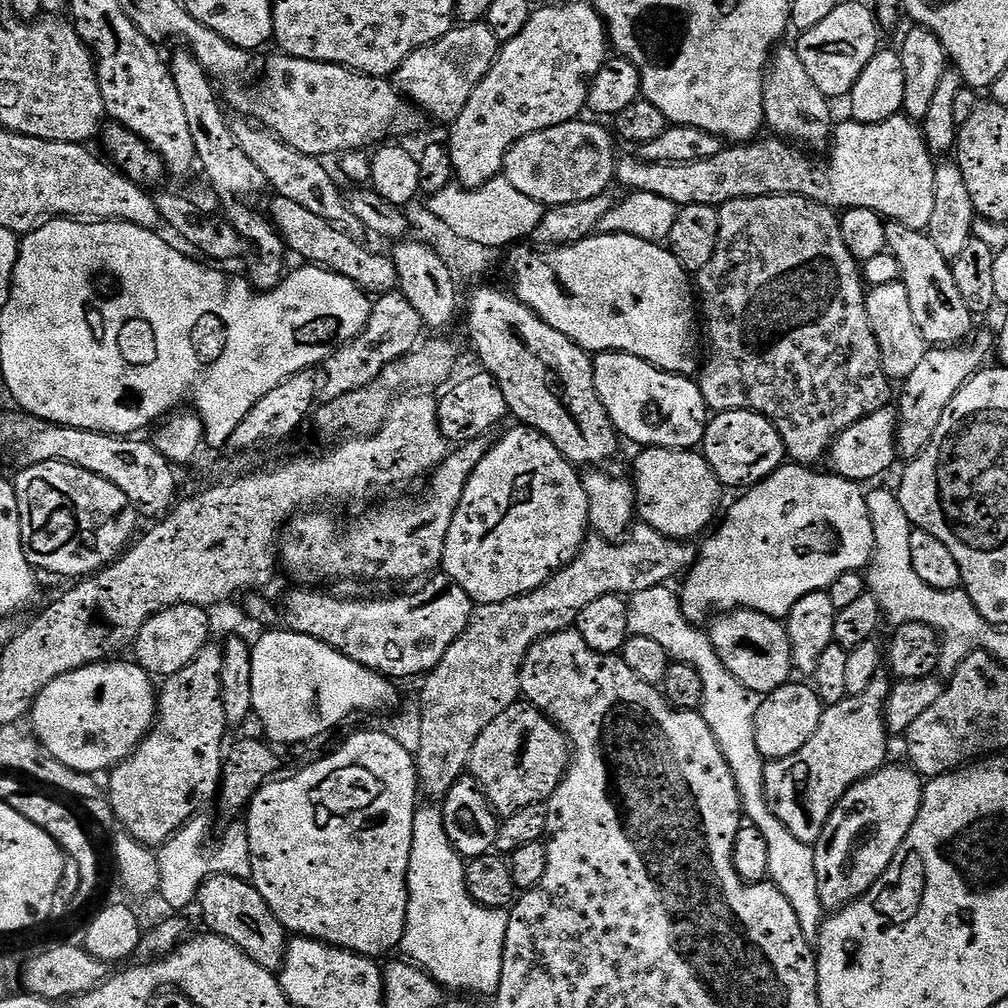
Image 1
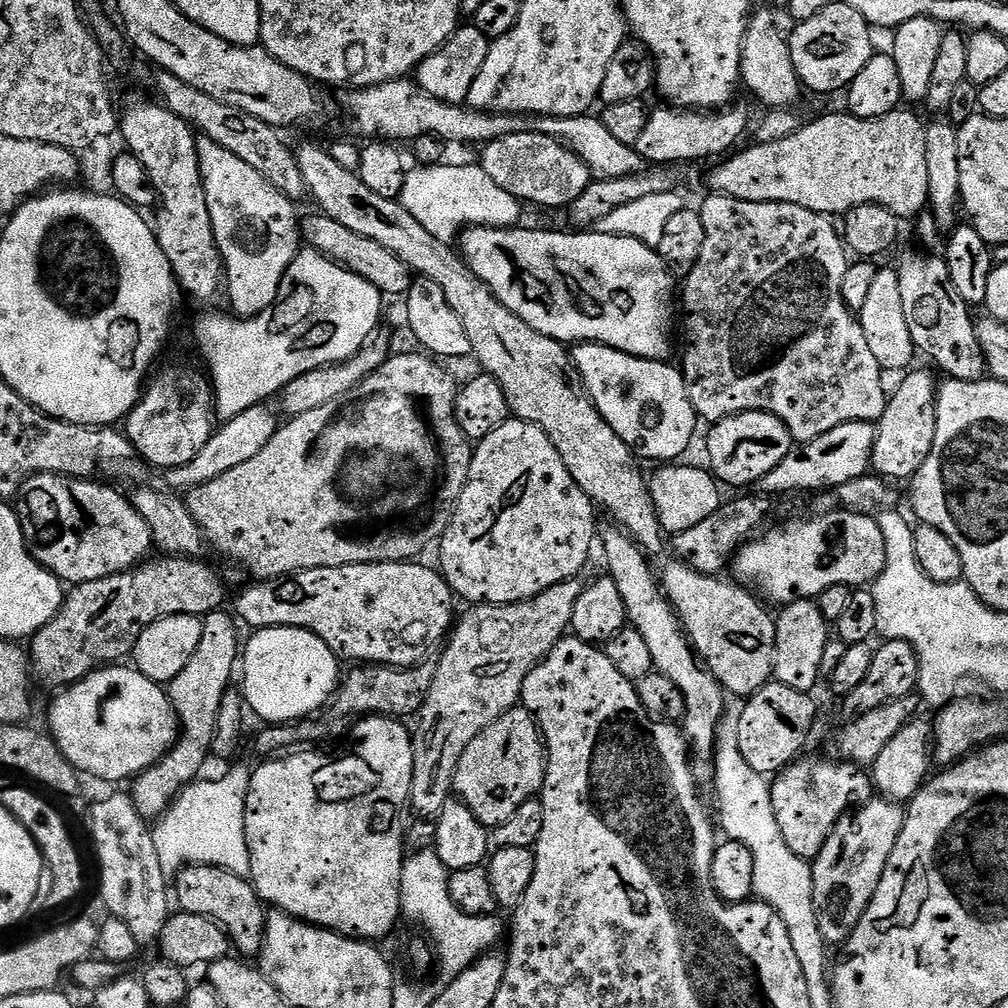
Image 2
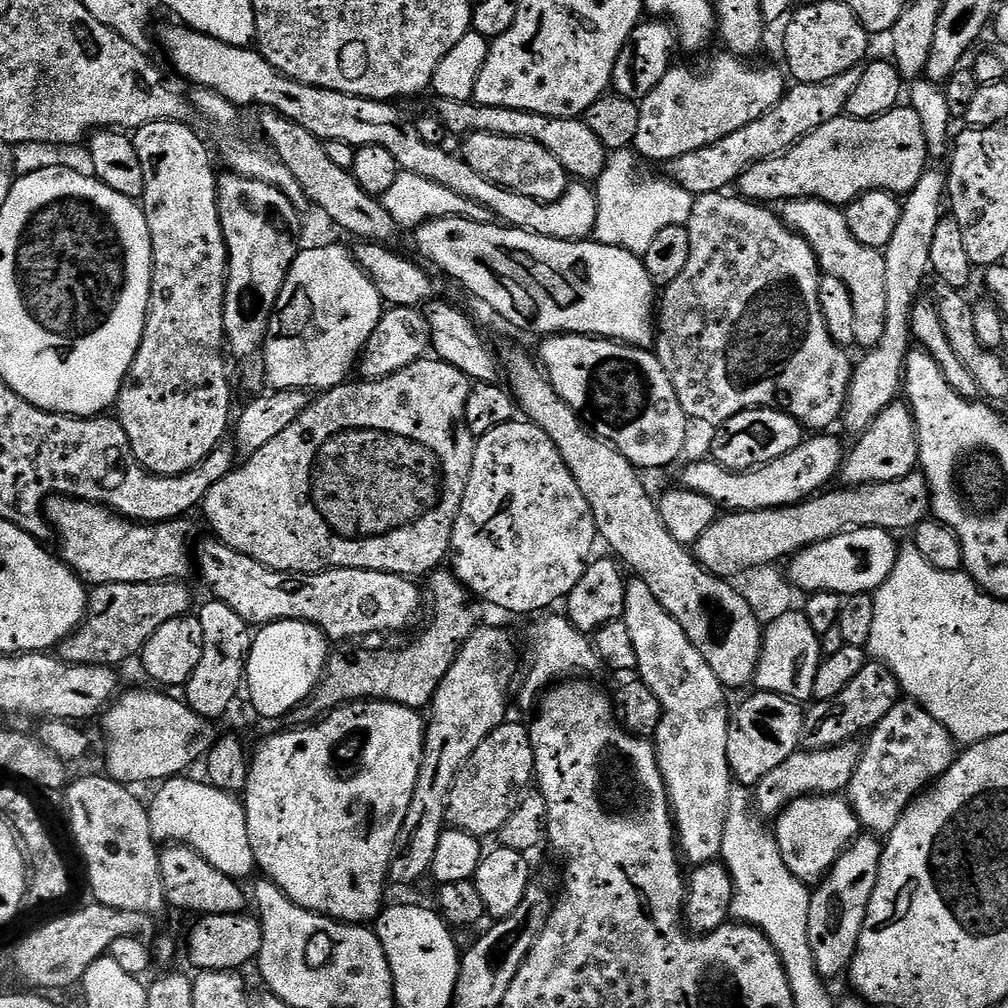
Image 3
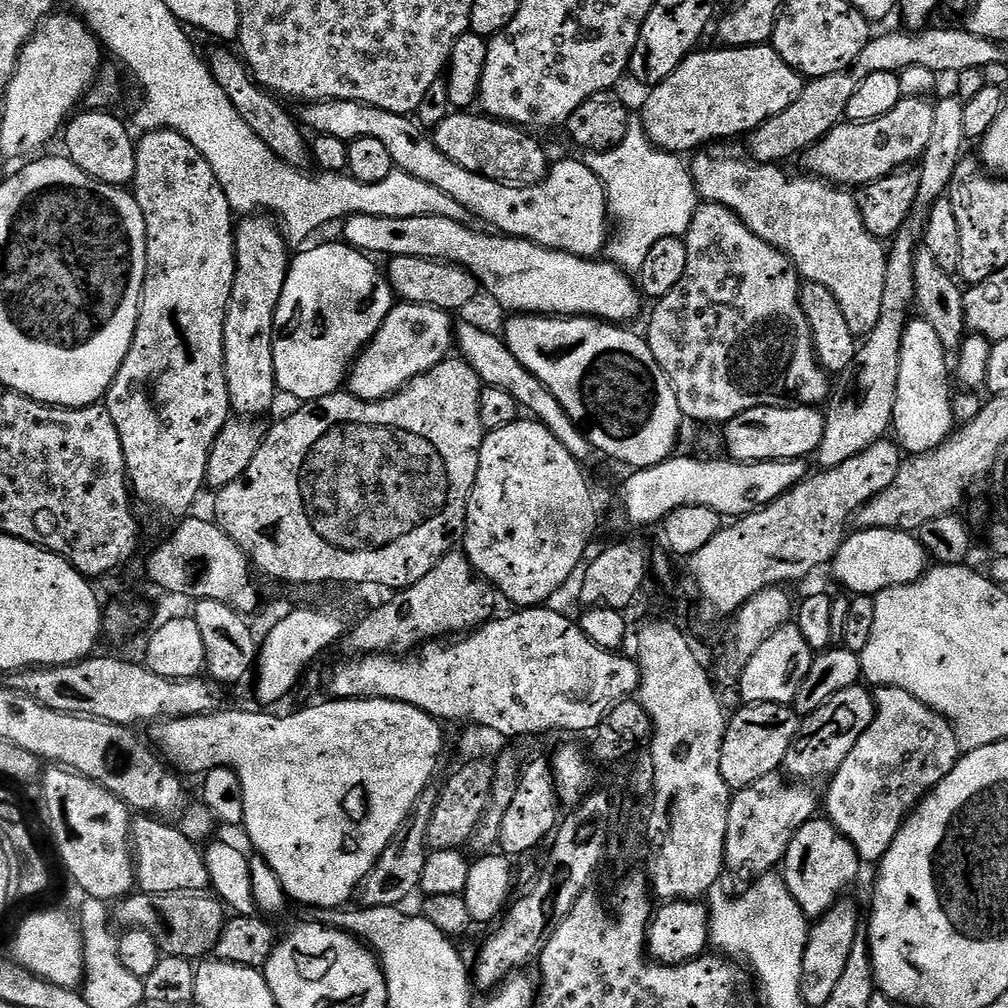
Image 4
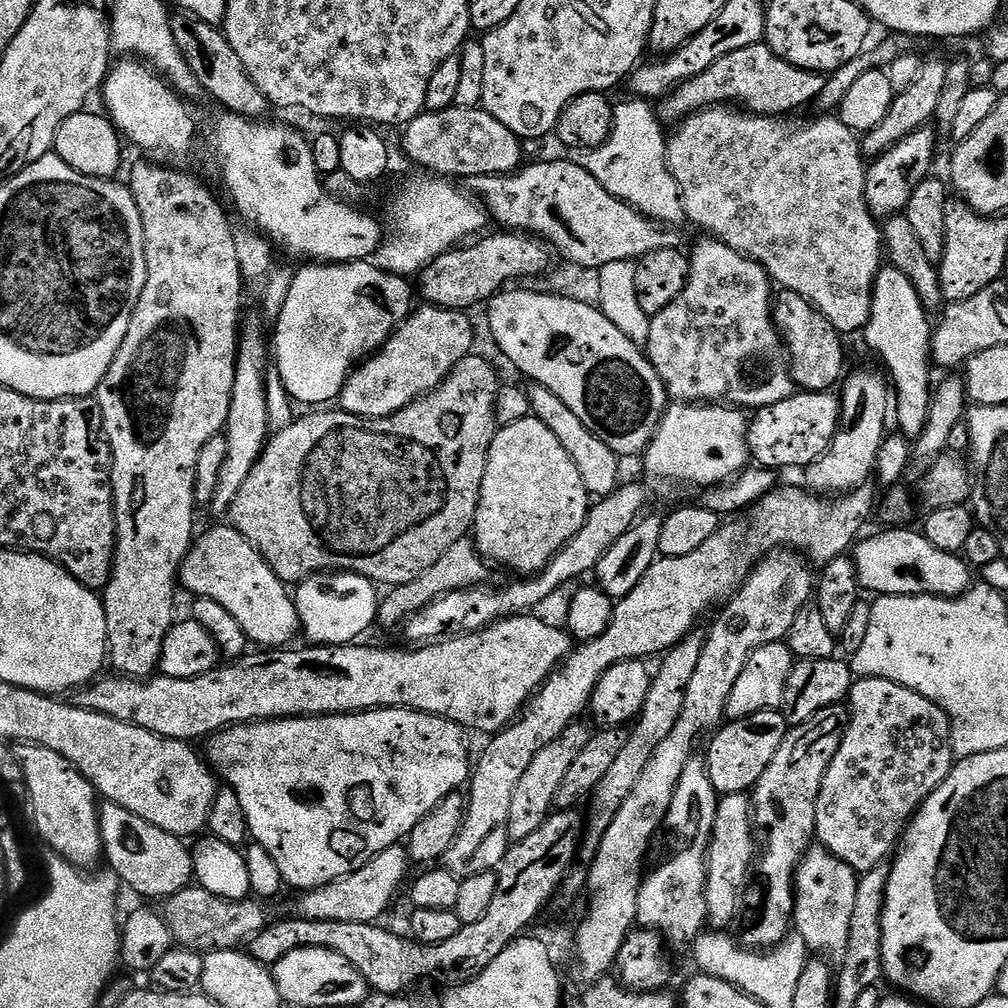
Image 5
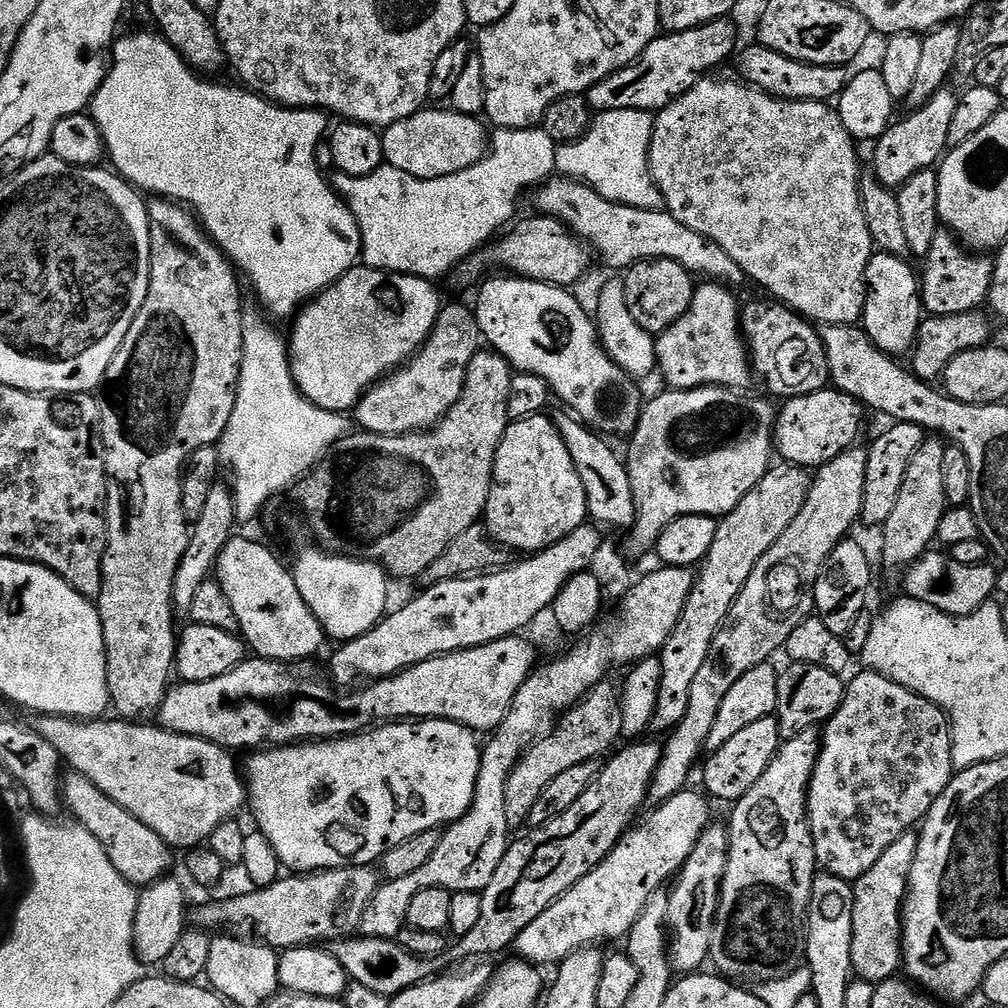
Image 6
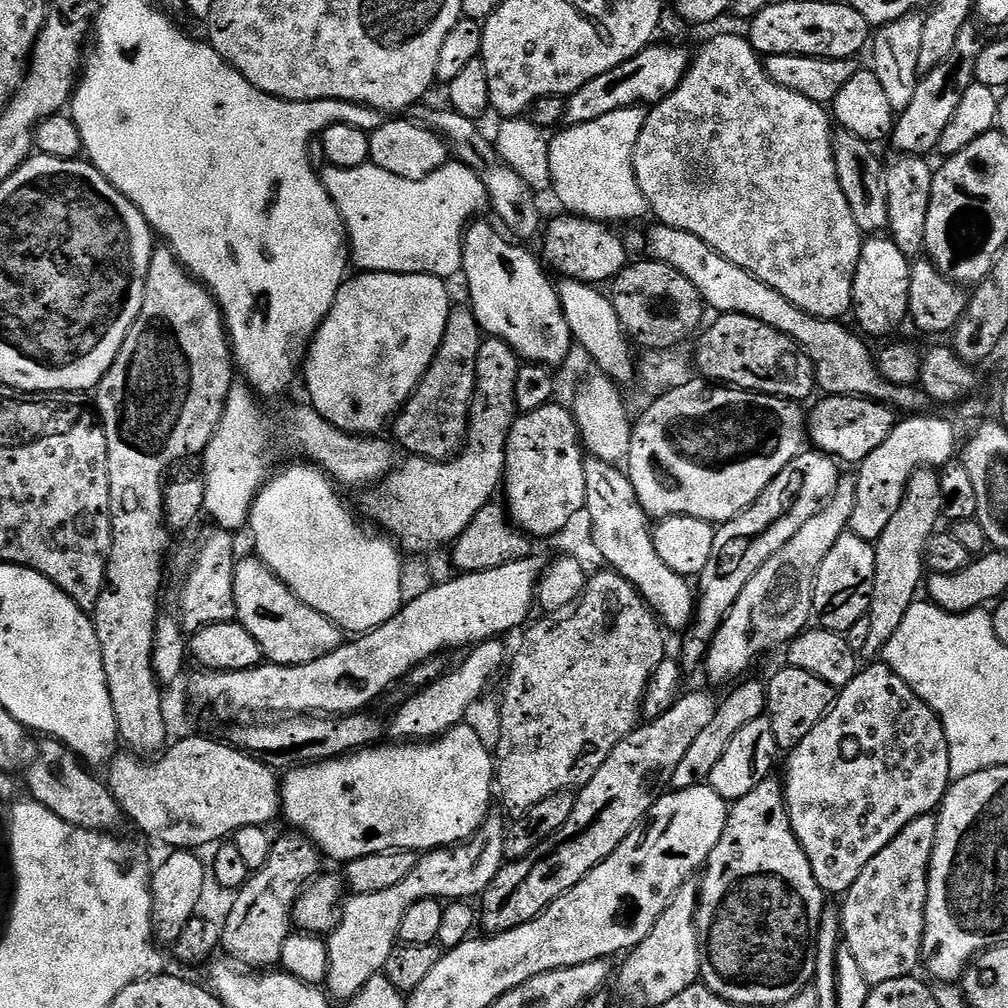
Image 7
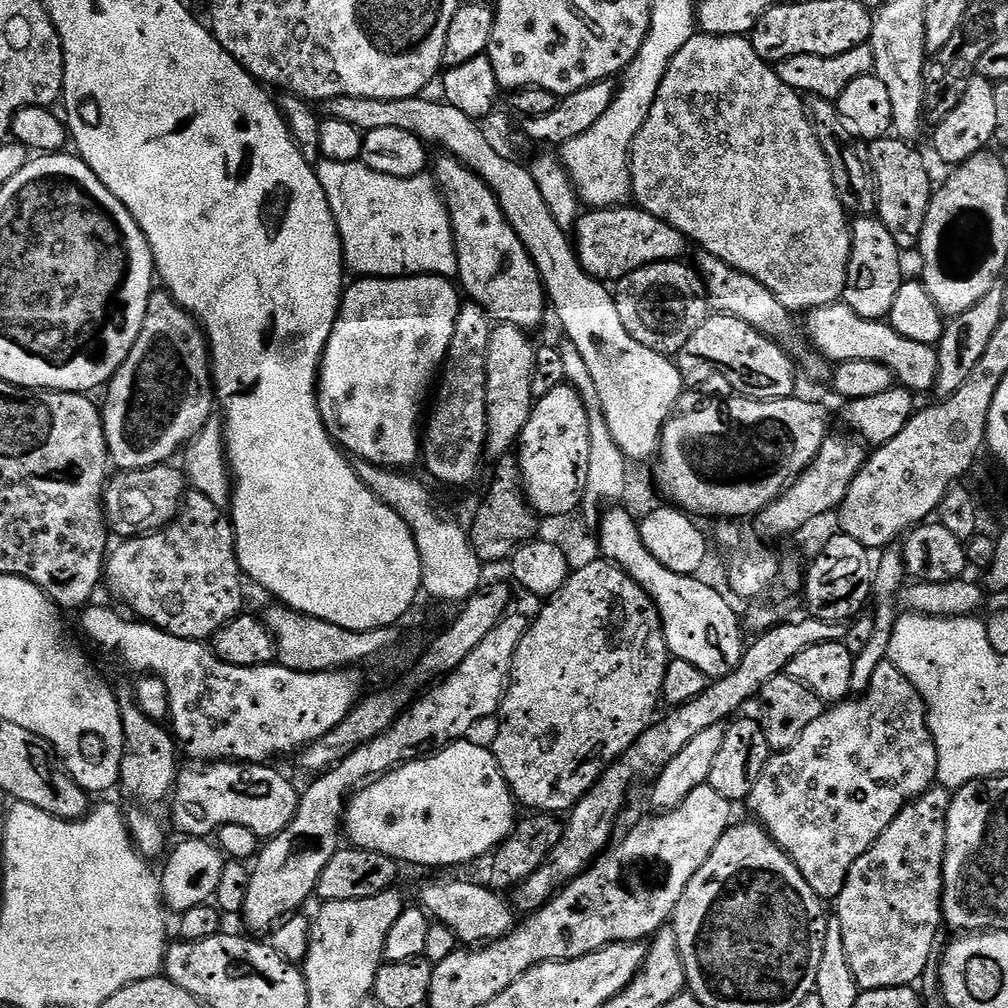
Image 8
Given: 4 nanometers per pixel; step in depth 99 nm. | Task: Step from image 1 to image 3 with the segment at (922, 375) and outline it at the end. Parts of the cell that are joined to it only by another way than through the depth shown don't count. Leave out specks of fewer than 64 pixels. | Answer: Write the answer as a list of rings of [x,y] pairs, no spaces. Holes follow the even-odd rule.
[[[893,402],[878,414],[878,418],[864,432],[859,433],[856,445],[851,445],[839,479],[845,485],[894,482],[917,471],[920,463],[920,438],[916,432],[916,419],[911,407],[904,402]]]

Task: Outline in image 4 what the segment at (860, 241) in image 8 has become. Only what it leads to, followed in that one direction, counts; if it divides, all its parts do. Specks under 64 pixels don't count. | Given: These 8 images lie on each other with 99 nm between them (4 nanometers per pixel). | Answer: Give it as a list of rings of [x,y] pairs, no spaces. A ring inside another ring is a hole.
[[[923,318],[909,319],[902,334],[891,431],[894,433],[895,443],[899,444],[905,453],[913,456],[936,448],[949,439],[954,431],[952,418],[954,392],[953,389],[948,389],[950,360],[944,356],[947,356],[946,350],[942,342],[938,342],[938,334],[934,334],[930,322]]]

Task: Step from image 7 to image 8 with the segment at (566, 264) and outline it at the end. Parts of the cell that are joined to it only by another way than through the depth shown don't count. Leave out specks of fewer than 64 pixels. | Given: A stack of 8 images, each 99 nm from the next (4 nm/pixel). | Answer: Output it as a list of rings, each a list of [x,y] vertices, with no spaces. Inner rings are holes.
[[[639,206],[618,208],[594,208],[579,213],[574,225],[574,251],[580,259],[582,270],[601,282],[618,282],[634,270],[647,264],[657,264],[667,260],[683,261],[684,251],[690,242],[681,232],[674,230],[662,218],[654,218]]]

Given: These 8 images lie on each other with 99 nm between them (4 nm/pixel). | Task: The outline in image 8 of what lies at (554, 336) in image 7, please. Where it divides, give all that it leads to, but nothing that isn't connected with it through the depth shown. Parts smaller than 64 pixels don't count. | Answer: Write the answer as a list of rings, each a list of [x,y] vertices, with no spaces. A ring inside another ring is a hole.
[[[441,155],[434,179],[448,206],[458,258],[458,284],[469,301],[480,304],[493,321],[533,330],[544,320],[546,293],[534,262],[506,222],[495,194],[460,160]]]

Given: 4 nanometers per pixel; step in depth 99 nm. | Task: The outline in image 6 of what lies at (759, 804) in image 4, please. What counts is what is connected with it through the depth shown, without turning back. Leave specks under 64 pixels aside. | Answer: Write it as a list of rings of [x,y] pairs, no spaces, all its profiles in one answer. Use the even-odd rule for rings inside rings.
[[[709,823],[698,838],[690,858],[671,885],[673,888],[672,892],[670,891],[670,959],[677,973],[691,974],[701,971],[709,959],[714,943],[716,907],[720,905],[720,887],[726,874],[727,861],[727,823]]]

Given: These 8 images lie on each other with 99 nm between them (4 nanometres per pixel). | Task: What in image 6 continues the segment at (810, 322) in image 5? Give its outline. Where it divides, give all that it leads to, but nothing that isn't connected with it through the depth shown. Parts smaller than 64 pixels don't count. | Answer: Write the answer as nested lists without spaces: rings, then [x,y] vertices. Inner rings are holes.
[[[772,298],[763,299],[745,303],[740,313],[740,331],[750,353],[753,373],[764,376],[773,397],[805,396],[829,387],[828,359],[819,331],[788,305]]]

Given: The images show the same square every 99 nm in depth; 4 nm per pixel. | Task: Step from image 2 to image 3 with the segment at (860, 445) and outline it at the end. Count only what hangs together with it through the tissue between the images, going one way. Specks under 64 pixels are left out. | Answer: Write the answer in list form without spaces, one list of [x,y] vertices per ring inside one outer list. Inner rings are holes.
[[[816,434],[811,438],[801,440],[800,445],[786,454],[782,458],[774,458],[774,462],[764,464],[761,468],[752,468],[749,472],[731,472],[726,466],[722,466],[711,458],[696,460],[693,464],[688,464],[681,474],[679,483],[685,488],[702,494],[710,498],[721,509],[728,512],[745,512],[746,510],[766,510],[767,508],[785,508],[791,504],[799,504],[808,497],[817,495],[821,490],[827,489],[829,485],[839,477],[841,468],[844,467],[846,459],[846,444],[832,434]]]

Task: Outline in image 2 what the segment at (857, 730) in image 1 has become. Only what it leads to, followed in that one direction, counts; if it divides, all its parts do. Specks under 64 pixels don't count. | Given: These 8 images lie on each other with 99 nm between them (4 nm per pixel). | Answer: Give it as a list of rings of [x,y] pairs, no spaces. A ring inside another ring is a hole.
[[[797,759],[788,765],[771,781],[772,801],[774,802],[774,818],[778,818],[778,826],[782,826],[782,838],[786,838],[786,846],[798,854],[798,858],[809,862],[815,860],[822,850],[826,838],[834,830],[836,823],[849,811],[848,804],[859,806],[874,796],[874,785],[869,773],[863,767],[847,762],[835,764],[832,760]]]

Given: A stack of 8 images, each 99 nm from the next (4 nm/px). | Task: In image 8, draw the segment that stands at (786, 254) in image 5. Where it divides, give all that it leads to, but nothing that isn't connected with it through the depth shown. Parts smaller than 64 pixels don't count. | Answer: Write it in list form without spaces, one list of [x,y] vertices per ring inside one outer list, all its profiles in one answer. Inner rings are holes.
[[[697,34],[690,38],[690,42],[686,42],[686,46],[682,46],[682,50],[678,50],[678,54],[674,54],[660,83],[654,106],[650,106],[650,114],[646,114],[646,122],[642,122],[642,130],[638,130],[634,138],[628,169],[632,175],[632,196],[639,207],[654,214],[654,218],[662,218],[662,222],[674,226],[674,230],[681,232],[695,247],[697,244],[697,249],[714,254],[714,258],[726,262],[734,270],[750,274],[750,278],[762,282],[762,286],[766,286],[766,290],[770,290],[770,294],[774,294],[774,298],[778,298],[778,302],[782,302],[789,312],[807,314],[813,308],[837,303],[843,297],[852,249],[849,213],[845,212],[838,198],[838,190],[834,190],[830,162],[826,162],[822,146],[818,146],[812,118],[801,93],[786,86],[786,82],[778,78],[775,67],[760,57],[748,36]]]

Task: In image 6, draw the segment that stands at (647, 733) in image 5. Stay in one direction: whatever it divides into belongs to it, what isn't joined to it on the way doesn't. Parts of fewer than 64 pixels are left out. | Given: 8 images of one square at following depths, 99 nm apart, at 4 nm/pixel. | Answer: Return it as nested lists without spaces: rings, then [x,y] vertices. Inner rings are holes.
[[[777,463],[769,467],[758,486],[754,486],[754,490],[750,490],[750,494],[746,494],[746,498],[742,498],[742,502],[717,523],[714,542],[695,573],[690,598],[686,598],[678,626],[674,626],[658,653],[662,662],[662,683],[658,686],[658,702],[654,706],[653,733],[671,733],[682,718],[686,718],[694,678],[706,662],[706,654],[710,654],[710,646],[726,614],[730,614],[730,606],[734,606],[742,586],[746,586],[746,578],[750,578],[762,554],[766,554],[766,550],[786,534],[786,526],[798,518],[798,510],[802,510],[806,502],[809,483],[810,476],[805,469]]]

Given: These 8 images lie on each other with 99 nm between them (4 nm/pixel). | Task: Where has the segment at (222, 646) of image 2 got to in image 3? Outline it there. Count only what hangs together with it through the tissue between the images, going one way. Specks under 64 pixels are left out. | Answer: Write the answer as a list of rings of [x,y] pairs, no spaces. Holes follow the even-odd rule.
[[[209,599],[209,604],[198,612],[204,631],[202,642],[202,658],[198,658],[198,666],[194,666],[194,674],[190,674],[186,685],[186,703],[209,722],[219,721],[226,714],[226,706],[241,691],[246,680],[248,667],[248,651],[252,649],[253,629],[230,606],[220,600]]]

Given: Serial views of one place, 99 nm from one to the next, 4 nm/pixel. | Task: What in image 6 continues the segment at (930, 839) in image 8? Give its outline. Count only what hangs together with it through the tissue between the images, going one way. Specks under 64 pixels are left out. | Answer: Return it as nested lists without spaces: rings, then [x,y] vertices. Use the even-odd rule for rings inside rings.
[[[915,831],[904,832],[886,849],[882,858],[866,870],[854,881],[852,893],[854,894],[854,914],[852,925],[854,934],[850,942],[850,958],[852,959],[852,971],[861,980],[879,982],[893,979],[902,968],[902,913],[904,900],[908,897],[908,879],[910,870],[914,866],[914,854],[918,854],[919,835]]]

